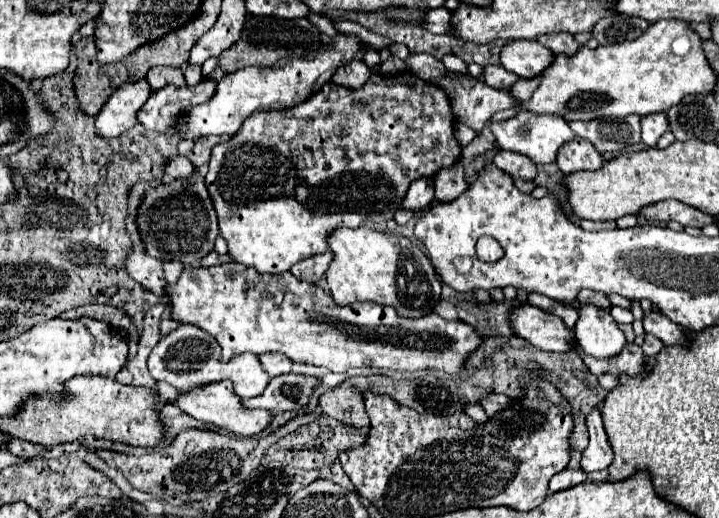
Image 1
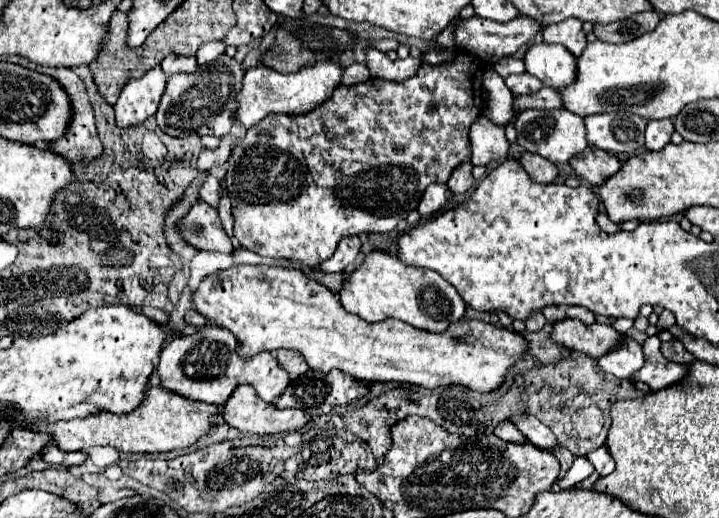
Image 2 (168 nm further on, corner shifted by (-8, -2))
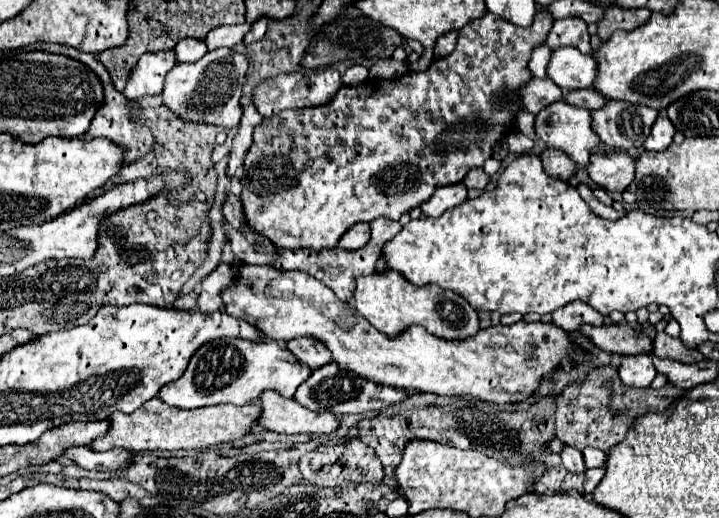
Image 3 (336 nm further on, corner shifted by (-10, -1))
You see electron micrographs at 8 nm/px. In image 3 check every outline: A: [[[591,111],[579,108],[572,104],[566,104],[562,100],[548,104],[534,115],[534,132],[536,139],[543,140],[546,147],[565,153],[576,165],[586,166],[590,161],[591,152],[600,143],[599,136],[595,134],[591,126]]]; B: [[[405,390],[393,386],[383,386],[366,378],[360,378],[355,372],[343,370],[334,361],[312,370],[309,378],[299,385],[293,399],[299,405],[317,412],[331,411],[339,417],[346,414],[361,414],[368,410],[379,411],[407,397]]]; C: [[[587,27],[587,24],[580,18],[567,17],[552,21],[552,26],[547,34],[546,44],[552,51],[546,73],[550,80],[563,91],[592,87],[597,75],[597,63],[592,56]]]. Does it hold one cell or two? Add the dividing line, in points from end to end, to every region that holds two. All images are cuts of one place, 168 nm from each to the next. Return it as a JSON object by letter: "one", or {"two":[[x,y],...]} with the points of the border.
{"A":"one","B":"one","C":{"two":[[552,51],[561,45],[569,45],[582,53],[591,55]]}}

